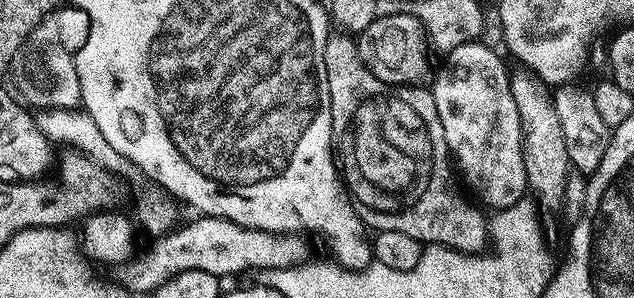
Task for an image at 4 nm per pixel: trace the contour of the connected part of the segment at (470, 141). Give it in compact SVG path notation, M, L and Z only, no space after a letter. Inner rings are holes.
M480 40L468 41L459 47L455 47L444 58L445 61L441 65L441 70L432 78L431 92L435 99L435 111L439 111L439 123L443 123L443 135L447 139L447 147L451 154L452 160L455 162L456 168L459 170L460 176L463 178L464 184L470 190L474 189L487 204L490 205L490 210L496 211L499 209L506 209L515 203L523 200L527 193L527 175L523 167L523 147L521 146L521 120L519 119L519 107L515 107L515 95L511 95L511 83L509 82L511 76L511 69L505 66L505 61L492 49L489 45L481 45Z

